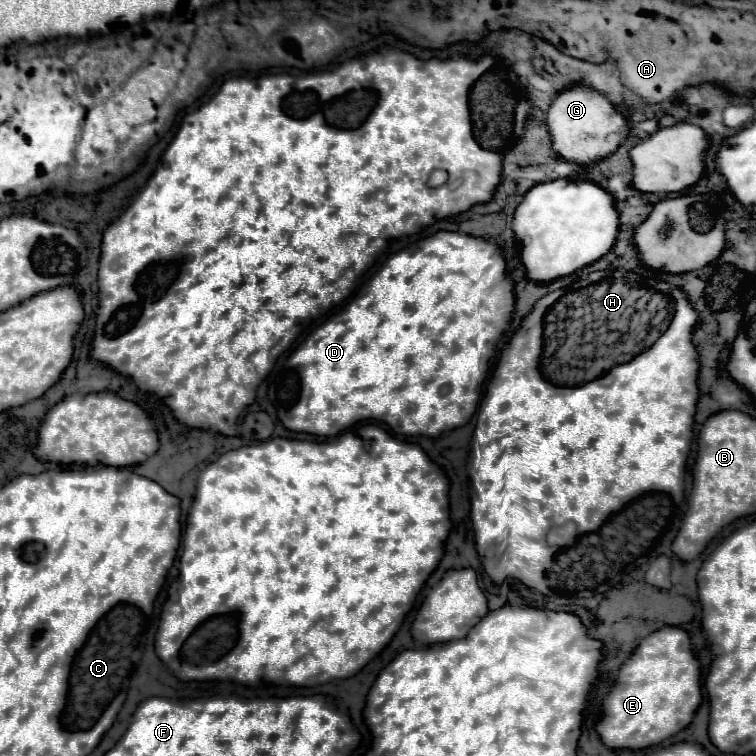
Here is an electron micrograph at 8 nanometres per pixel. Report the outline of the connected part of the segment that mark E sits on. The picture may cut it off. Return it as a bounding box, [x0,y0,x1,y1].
[596,627,702,749]

